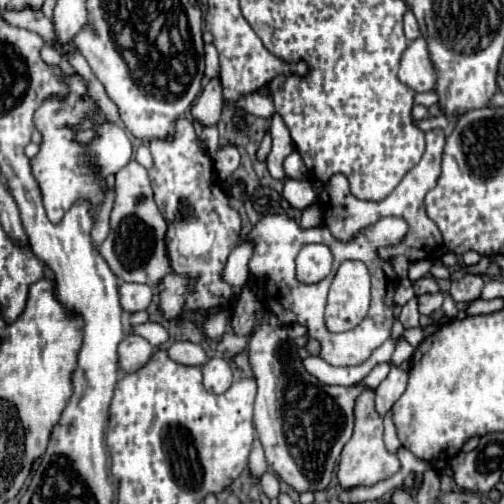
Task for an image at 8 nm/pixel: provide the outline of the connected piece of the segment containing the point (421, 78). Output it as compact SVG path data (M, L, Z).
M423 37L415 39L403 53L401 65L399 65L399 79L411 89L415 89L417 93L435 89L437 71L431 63L427 41Z

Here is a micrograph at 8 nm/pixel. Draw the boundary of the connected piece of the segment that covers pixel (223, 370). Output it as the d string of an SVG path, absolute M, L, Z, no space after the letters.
M213 357L203 365L203 385L211 393L225 393L233 383L231 365L227 359Z

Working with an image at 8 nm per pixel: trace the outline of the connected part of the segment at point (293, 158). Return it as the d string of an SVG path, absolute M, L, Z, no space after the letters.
M293 151L287 159L285 159L285 173L291 179L305 179L307 177L307 169L303 165L303 159L299 157L297 151Z

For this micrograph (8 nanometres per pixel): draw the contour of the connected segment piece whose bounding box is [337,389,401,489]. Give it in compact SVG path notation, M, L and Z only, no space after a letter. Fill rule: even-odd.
M373 389L363 391L363 395L359 395L359 399L355 399L355 429L353 429L351 439L347 441L347 445L341 451L339 471L337 471L337 479L339 479L339 485L343 489L359 487L359 485L373 487L377 481L391 477L401 467L397 455L385 449L385 443L383 443L383 419L375 411L375 401L373 399L375 399Z

